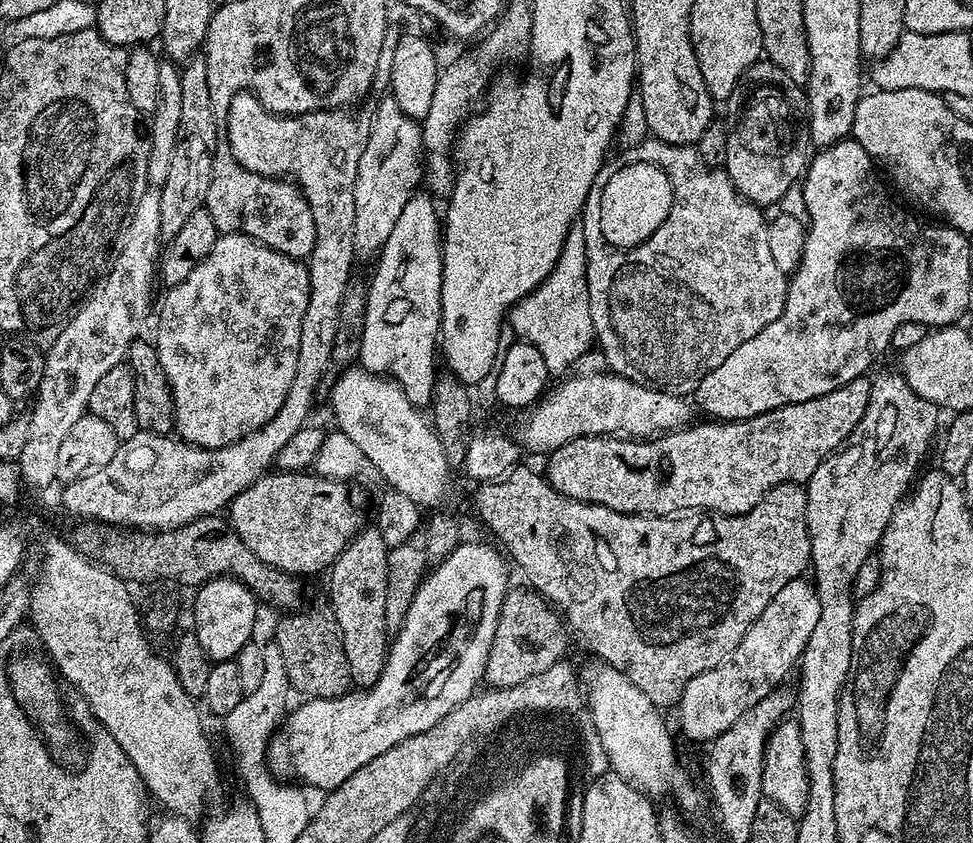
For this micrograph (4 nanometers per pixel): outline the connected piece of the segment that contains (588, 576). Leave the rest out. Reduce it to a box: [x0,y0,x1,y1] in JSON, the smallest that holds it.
[476,466,812,710]

